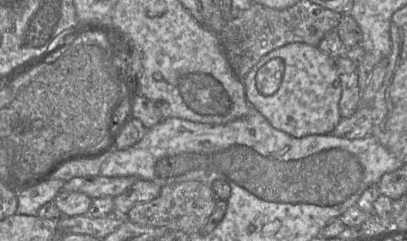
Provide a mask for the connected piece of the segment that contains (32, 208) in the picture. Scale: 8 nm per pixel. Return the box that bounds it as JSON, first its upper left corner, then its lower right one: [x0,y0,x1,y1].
[16,179,65,215]

